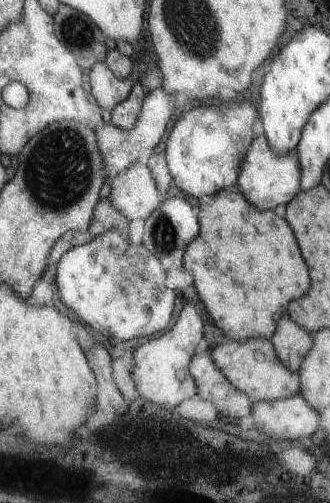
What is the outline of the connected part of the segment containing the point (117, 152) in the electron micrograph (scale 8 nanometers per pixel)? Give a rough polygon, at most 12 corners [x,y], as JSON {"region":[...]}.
{"region":[[153,88],[129,130],[95,129],[104,183],[161,141],[175,96]]}

